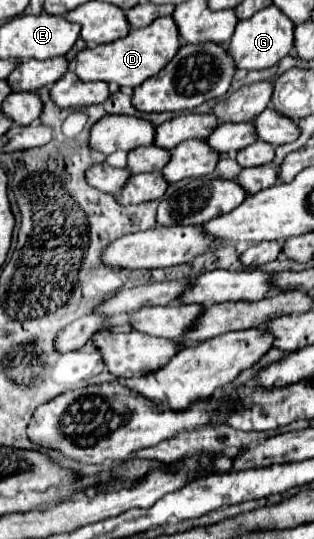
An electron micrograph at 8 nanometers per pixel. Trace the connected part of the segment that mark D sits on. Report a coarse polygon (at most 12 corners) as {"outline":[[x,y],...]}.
{"outline":[[158,17],[128,37],[84,49],[82,81],[138,87],[180,49],[178,25]]}

